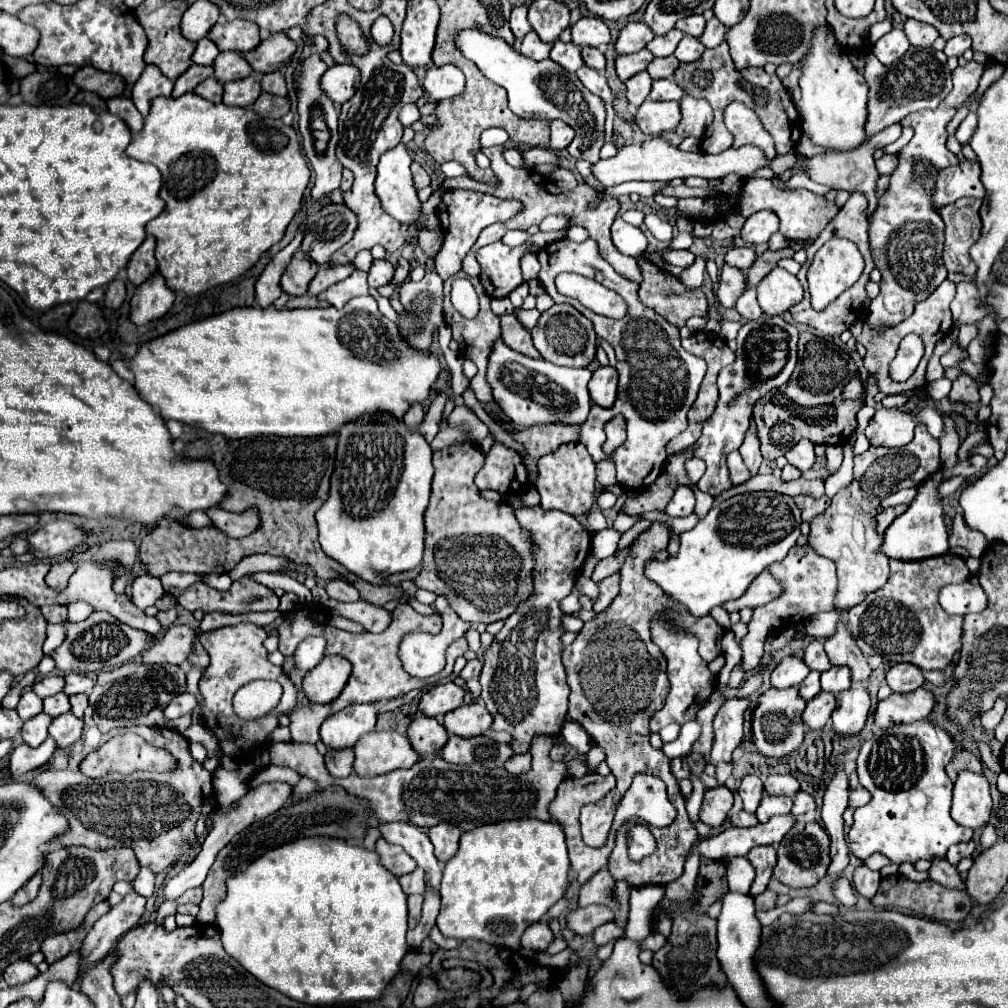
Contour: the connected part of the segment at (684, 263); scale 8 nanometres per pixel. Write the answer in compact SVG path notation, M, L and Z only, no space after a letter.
M669 250L665 258L671 266L679 266L679 268L689 268L695 262L695 256L689 250Z

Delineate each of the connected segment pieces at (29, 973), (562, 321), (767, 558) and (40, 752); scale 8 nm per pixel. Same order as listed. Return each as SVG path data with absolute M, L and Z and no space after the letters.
M17 960L13 962L11 966L5 968L3 972L3 978L9 986L19 986L19 984L25 984L29 982L31 978L35 978L39 974L37 966L33 966L29 960Z
M553 304L549 310L545 310L537 326L531 330L531 336L533 336L533 344L539 350L541 358L557 366L583 368L595 358L597 336L591 326L591 320L587 320L579 310L575 310L569 304Z
M773 490L737 494L715 504L693 530L683 532L675 558L665 562L651 560L645 574L671 598L683 602L693 616L707 616L711 608L743 596L747 586L769 564L783 560L801 536L799 526L801 512L791 496L775 494Z
M47 738L37 748L31 748L27 744L21 744L21 746L17 746L9 754L9 772L13 776L21 776L25 772L31 772L35 768L41 768L43 764L49 762L49 758L53 756L55 750L57 750L57 746L55 746L55 742L51 738Z

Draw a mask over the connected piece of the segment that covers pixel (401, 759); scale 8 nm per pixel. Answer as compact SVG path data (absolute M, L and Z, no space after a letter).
M393 730L361 736L353 752L353 772L365 778L387 774L397 768L411 768L417 762L417 752L413 750L409 738Z

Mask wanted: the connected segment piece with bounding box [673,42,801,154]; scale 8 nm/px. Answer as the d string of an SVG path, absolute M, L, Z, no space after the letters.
M725 42L713 50L705 50L701 60L695 60L691 64L679 64L679 68L673 74L673 80L677 82L677 86L685 90L685 94L693 98L703 98L713 108L713 122L707 126L701 140L701 150L707 154L719 154L733 144L733 135L723 124L723 110L729 102L735 102L735 100L743 102L745 106L749 106L759 114L763 126L773 136L779 154L787 154L801 140L799 114L795 110L795 104L791 102L789 90L781 84L777 74L767 74L763 68L737 70L729 56L729 46Z

